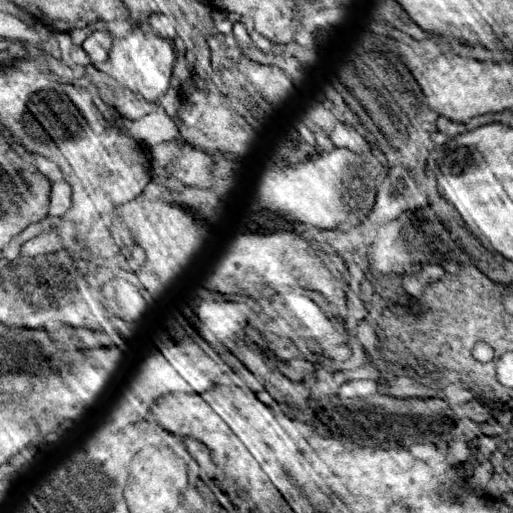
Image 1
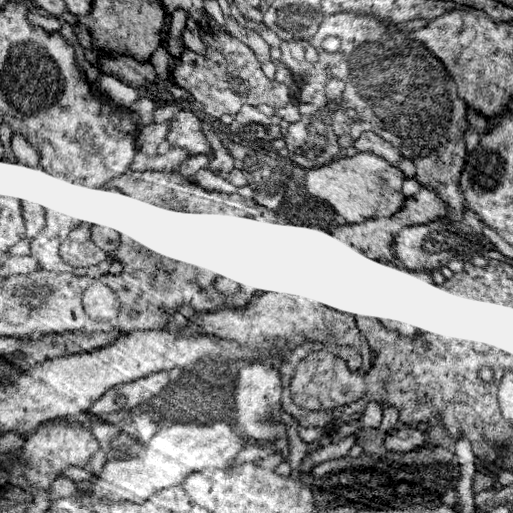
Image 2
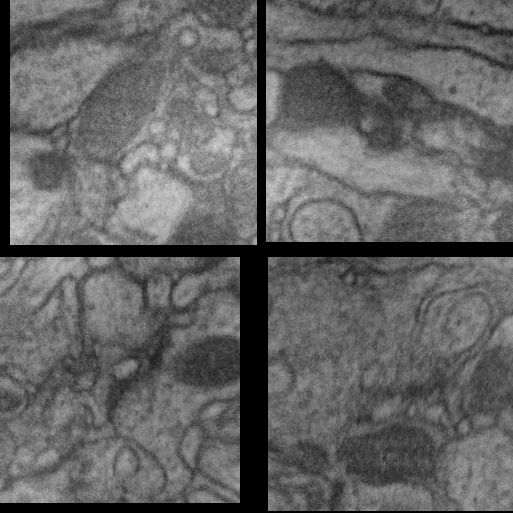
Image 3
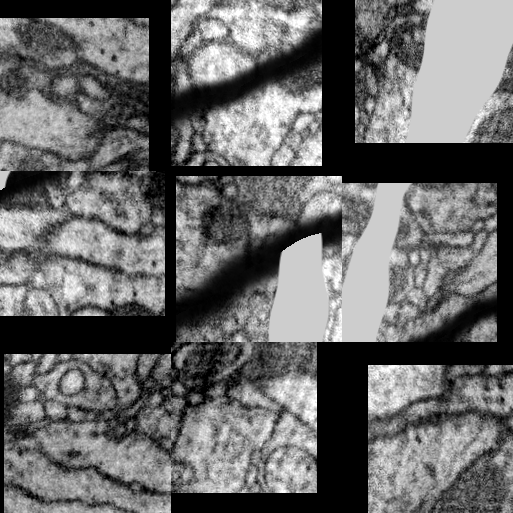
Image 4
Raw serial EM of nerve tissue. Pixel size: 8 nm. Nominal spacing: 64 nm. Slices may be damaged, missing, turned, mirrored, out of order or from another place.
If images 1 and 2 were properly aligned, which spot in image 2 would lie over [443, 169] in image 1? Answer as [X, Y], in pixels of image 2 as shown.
[477, 184]

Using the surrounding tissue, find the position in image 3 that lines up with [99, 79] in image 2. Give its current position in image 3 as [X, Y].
[139, 361]

